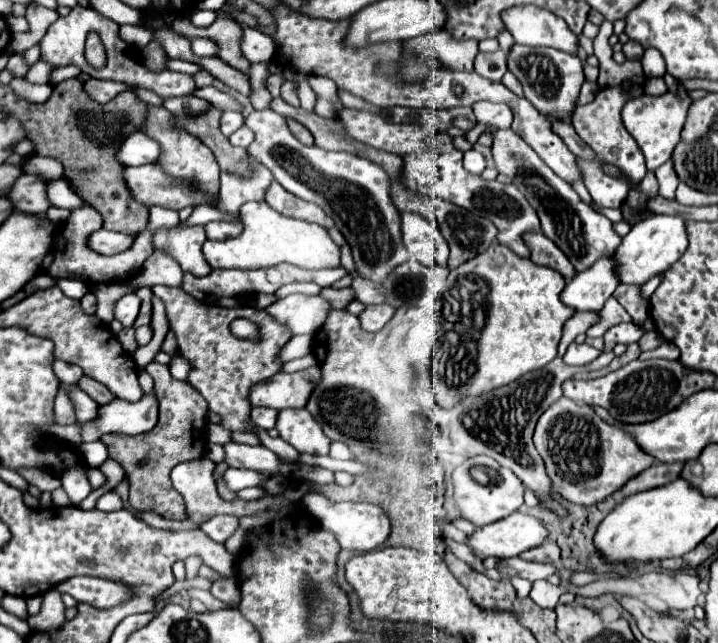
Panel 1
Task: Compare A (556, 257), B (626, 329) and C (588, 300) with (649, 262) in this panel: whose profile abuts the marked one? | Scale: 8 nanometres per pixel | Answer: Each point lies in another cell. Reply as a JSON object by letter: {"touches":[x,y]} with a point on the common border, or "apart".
{"A":"apart","B":"apart","C":{"touches":[615,268]}}

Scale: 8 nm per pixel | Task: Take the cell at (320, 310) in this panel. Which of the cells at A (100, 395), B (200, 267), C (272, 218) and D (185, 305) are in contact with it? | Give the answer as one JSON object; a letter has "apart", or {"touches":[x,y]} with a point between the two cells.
{"A":"apart","B":"apart","C":"apart","D":{"touches":[279,322]}}

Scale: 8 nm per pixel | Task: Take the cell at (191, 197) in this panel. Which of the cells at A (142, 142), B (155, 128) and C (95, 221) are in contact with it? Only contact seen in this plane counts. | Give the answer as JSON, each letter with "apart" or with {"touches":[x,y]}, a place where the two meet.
{"A":{"touches":[140,165]},"B":{"touches":[182,180]},"C":{"touches":[164,206]}}

